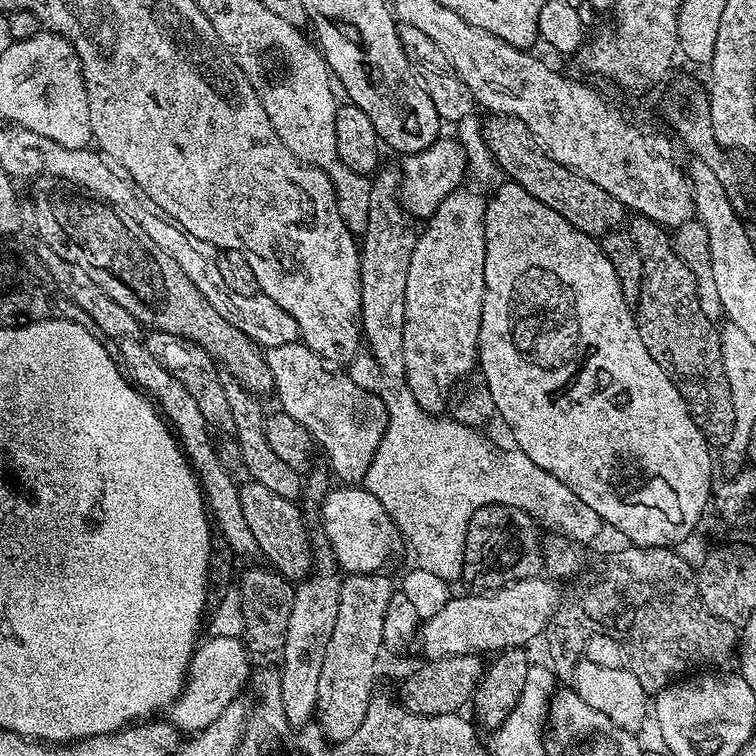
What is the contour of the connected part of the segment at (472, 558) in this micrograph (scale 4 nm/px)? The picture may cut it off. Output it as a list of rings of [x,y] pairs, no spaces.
[[[506,505],[480,508],[476,520],[470,518],[472,532],[466,530],[462,572],[480,570],[480,590],[503,588],[514,580],[530,580],[544,564],[545,549],[540,548],[537,521],[528,512]]]

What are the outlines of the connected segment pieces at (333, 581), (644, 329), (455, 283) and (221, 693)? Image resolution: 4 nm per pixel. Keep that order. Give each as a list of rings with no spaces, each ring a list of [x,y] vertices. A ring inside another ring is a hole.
[[[320,540],[313,545],[313,553],[314,571],[299,581],[295,587],[294,605],[290,610],[287,636],[282,649],[284,666],[280,666],[278,670],[286,718],[289,725],[296,730],[305,727],[316,712],[318,678],[322,675],[322,658],[326,658],[327,643],[333,637],[338,618],[338,596],[341,594],[342,578],[339,573],[336,574],[332,548],[325,541]]]
[[[639,214],[633,215],[631,220],[630,231],[644,263],[640,303],[634,308],[642,346],[650,350],[650,358],[654,358],[654,362],[658,362],[658,366],[662,366],[676,381],[676,388],[682,394],[700,433],[707,437],[711,445],[723,446],[730,442],[734,428],[733,405],[728,404],[724,393],[715,395],[708,392],[707,329],[713,321],[700,309],[694,274],[688,271],[676,253],[673,237],[661,225]]]
[[[468,186],[459,187],[426,220],[428,229],[417,235],[414,258],[410,258],[410,274],[406,274],[406,318],[402,330],[402,354],[406,358],[404,380],[418,406],[429,414],[443,413],[449,407],[448,395],[452,387],[471,377],[478,364],[482,302],[486,290],[487,209],[486,196],[471,192]]]
[[[210,636],[208,640],[201,641],[192,653],[192,661],[188,663],[188,677],[184,679],[180,697],[167,709],[167,719],[184,734],[206,730],[206,726],[215,722],[218,714],[222,714],[222,710],[226,710],[226,706],[230,706],[230,702],[243,693],[240,691],[244,683],[249,683],[248,659],[250,653],[241,638]]]

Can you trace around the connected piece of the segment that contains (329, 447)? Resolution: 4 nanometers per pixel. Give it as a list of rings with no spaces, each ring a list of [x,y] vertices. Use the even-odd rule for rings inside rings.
[[[303,342],[267,349],[264,360],[270,366],[274,396],[280,399],[279,407],[290,414],[290,418],[302,422],[313,441],[324,447],[328,455],[327,467],[335,479],[336,476],[340,479],[337,481],[348,486],[359,485],[368,473],[388,425],[388,408],[383,399],[367,392],[372,390],[352,379],[347,371],[326,366],[325,360]]]

